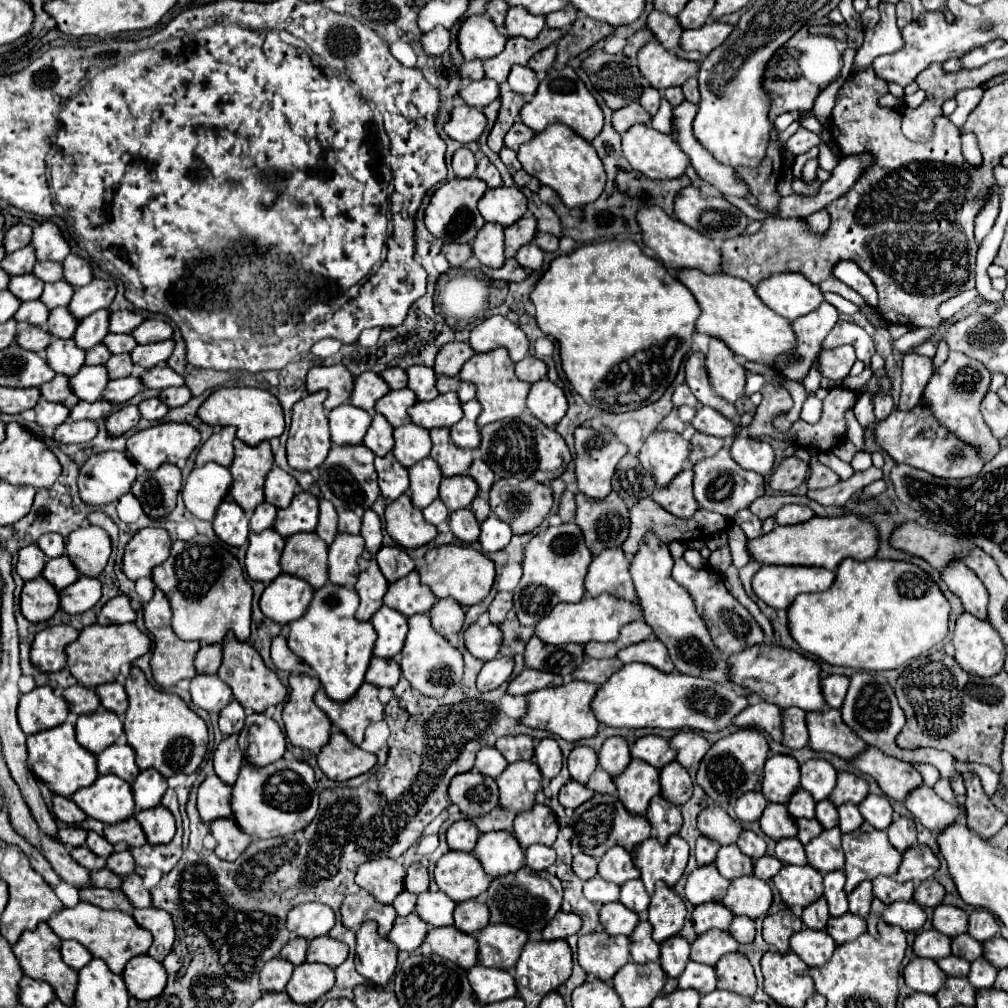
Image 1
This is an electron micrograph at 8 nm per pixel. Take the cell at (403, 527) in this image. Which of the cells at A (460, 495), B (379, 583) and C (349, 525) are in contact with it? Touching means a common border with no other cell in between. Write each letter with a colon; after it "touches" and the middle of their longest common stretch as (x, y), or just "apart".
A: apart
B: apart
C: apart

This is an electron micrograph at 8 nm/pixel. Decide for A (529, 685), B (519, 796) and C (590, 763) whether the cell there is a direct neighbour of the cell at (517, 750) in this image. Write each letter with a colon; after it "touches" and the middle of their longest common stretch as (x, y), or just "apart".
A: apart
B: touches (521, 760)
C: apart

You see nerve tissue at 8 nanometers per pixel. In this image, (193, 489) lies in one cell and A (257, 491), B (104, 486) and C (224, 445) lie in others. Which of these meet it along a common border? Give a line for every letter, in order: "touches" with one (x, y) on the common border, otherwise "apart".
A: touches (232, 480)
B: apart
C: touches (215, 463)

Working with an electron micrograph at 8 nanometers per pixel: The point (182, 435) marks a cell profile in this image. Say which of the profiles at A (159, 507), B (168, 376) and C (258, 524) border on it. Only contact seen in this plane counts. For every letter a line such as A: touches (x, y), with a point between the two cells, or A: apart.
A: touches (160, 465)
B: apart
C: apart

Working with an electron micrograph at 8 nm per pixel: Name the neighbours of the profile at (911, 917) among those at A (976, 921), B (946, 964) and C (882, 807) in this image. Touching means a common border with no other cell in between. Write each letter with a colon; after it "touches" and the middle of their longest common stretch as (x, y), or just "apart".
A: apart
B: apart
C: apart

